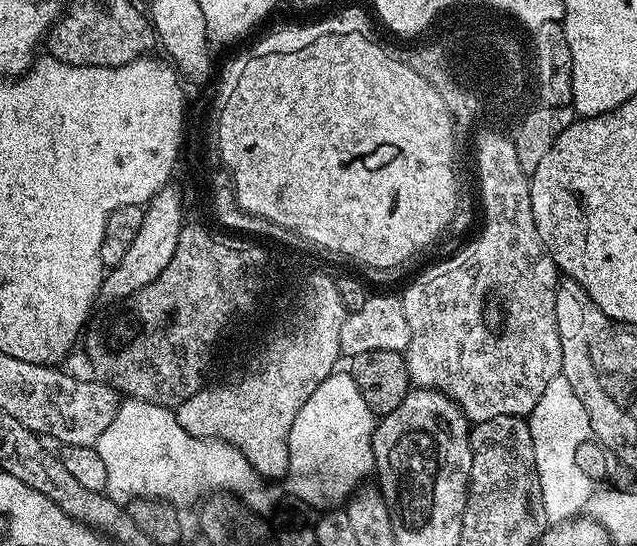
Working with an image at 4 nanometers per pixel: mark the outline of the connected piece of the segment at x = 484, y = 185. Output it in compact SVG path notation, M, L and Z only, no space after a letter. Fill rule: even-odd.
M483 132L479 136L479 149L475 152L475 164L479 167L479 196L483 199L483 229L479 232L476 240L471 240L456 256L451 256L448 260L443 260L440 264L435 264L432 268L427 268L423 276L419 276L404 292L401 292L405 318L409 322L409 346L406 350L407 369L412 385L416 388L435 388L438 392L443 392L463 411L463 415L468 421L478 422L497 418L498 416L522 416L524 418L531 415L533 406L545 394L545 386L553 382L553 378L563 371L563 351L561 350L561 316L557 311L560 303L559 282L561 273L559 267L553 262L549 250L541 242L541 234L537 234L537 226L533 222L533 206L531 205L531 182L529 176L522 172L521 165L517 160L517 150L515 141L510 135L503 132ZM491 284L500 284L503 287L503 304L507 307L507 317L503 320L503 332L491 332L487 325L487 320L483 317L483 303L487 300L487 291Z

